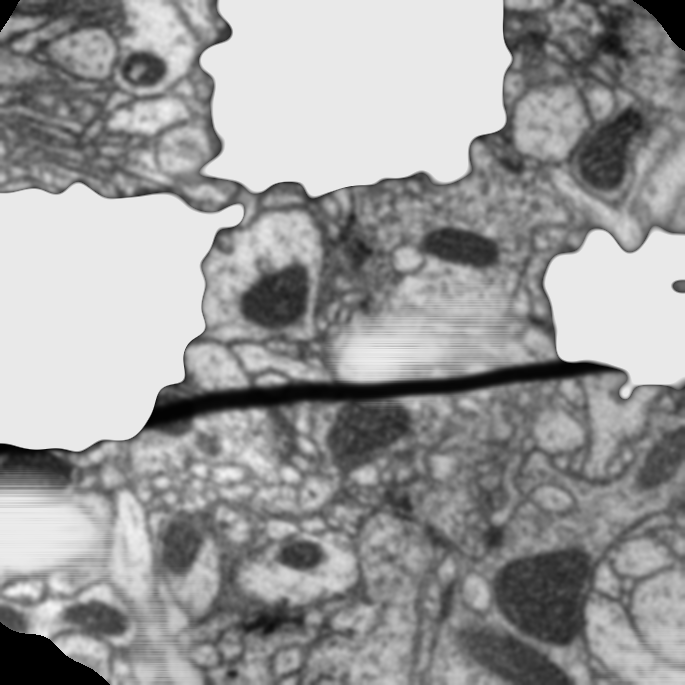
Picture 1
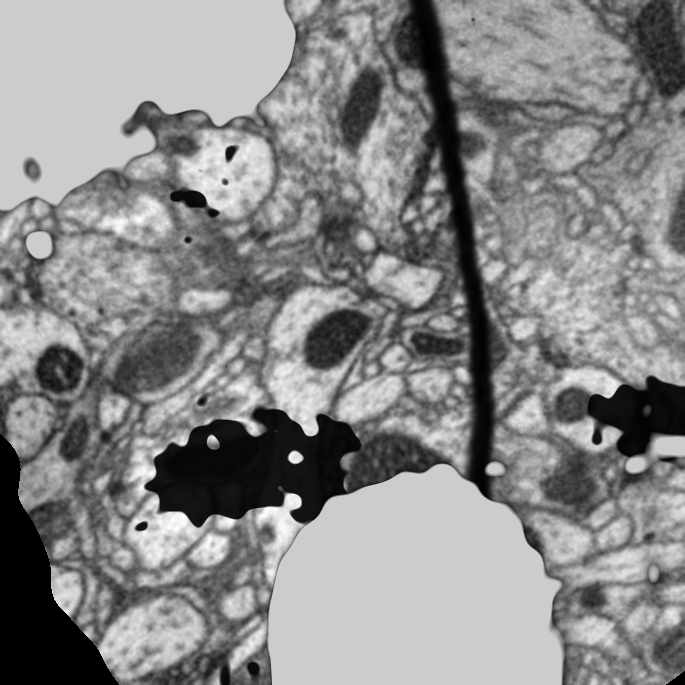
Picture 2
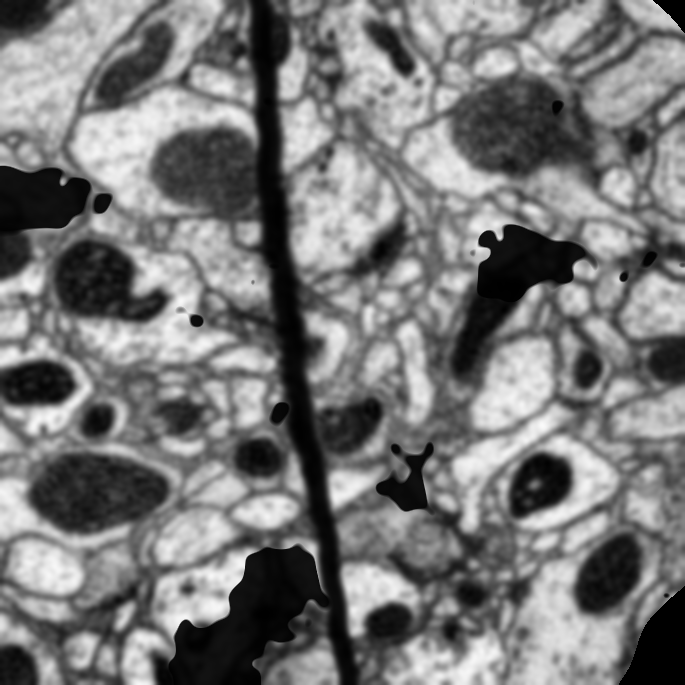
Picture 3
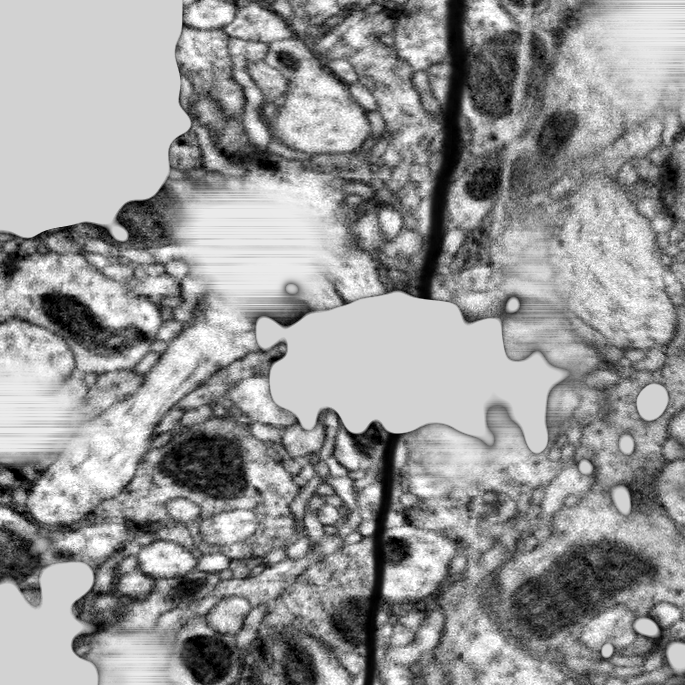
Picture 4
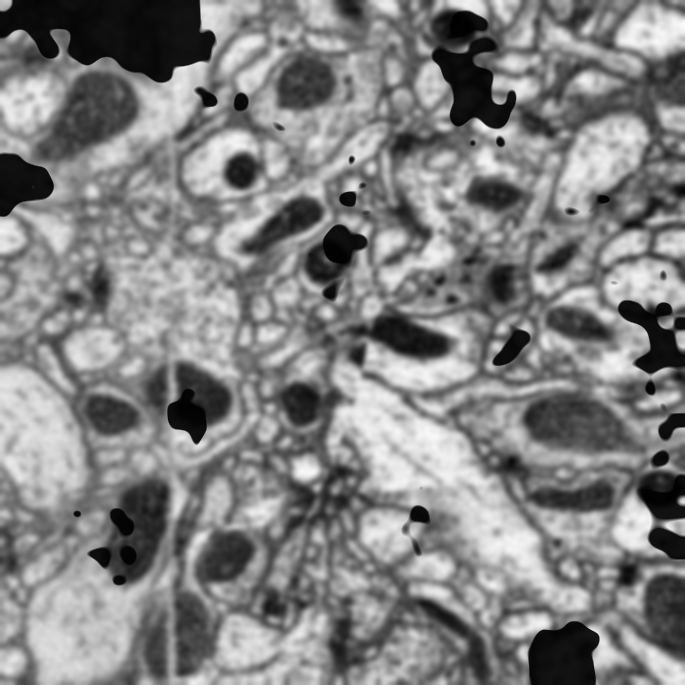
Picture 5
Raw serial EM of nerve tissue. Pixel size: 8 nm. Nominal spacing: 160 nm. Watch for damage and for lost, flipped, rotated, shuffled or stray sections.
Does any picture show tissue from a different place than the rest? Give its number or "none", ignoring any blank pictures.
3

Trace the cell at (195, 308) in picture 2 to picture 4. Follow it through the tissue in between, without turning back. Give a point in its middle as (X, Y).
(200, 55)

